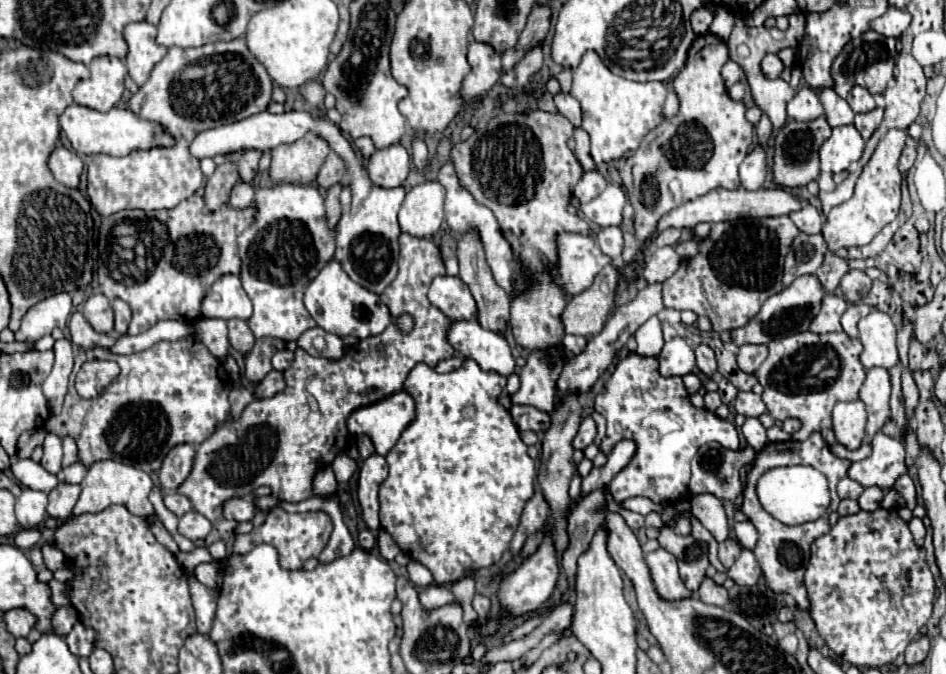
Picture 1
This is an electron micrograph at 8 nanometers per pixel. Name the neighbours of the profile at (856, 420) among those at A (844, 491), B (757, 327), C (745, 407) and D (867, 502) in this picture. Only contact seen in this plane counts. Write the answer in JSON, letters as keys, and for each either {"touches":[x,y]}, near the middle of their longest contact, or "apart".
{"A":"apart","B":"apart","C":"apart","D":"apart"}

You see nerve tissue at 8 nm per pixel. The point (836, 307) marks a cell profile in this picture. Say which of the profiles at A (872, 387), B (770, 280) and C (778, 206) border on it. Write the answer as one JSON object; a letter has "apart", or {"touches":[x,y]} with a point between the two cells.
{"A":"apart","B":"apart","C":"apart"}

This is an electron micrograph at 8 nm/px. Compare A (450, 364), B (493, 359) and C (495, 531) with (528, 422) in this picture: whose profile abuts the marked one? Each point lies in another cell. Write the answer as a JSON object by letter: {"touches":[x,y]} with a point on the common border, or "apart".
{"A":"apart","B":"apart","C":{"touches":[513,420]}}

